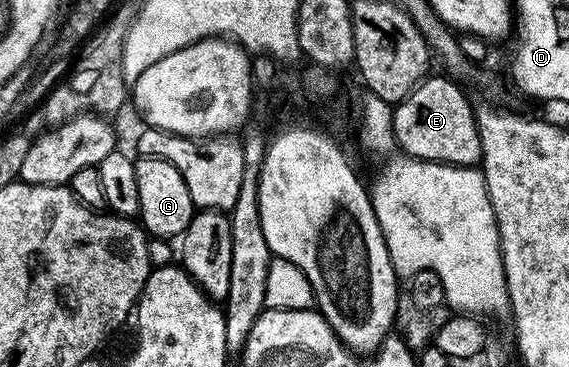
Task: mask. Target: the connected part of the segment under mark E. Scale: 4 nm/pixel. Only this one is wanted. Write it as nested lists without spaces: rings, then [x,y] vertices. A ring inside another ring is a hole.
[[[426,76],[393,111],[393,138],[402,154],[418,161],[440,161],[443,165],[473,167],[481,159],[481,133],[477,130],[477,114],[469,106],[465,93],[456,80],[448,76]]]

